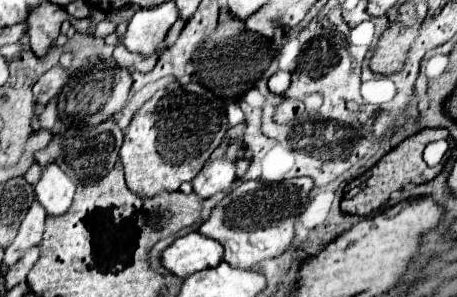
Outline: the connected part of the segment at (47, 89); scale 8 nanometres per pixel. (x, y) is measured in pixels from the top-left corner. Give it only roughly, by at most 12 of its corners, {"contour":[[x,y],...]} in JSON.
{"contour":[[62,66],[48,70],[36,84],[38,104],[50,102],[70,80]]}

